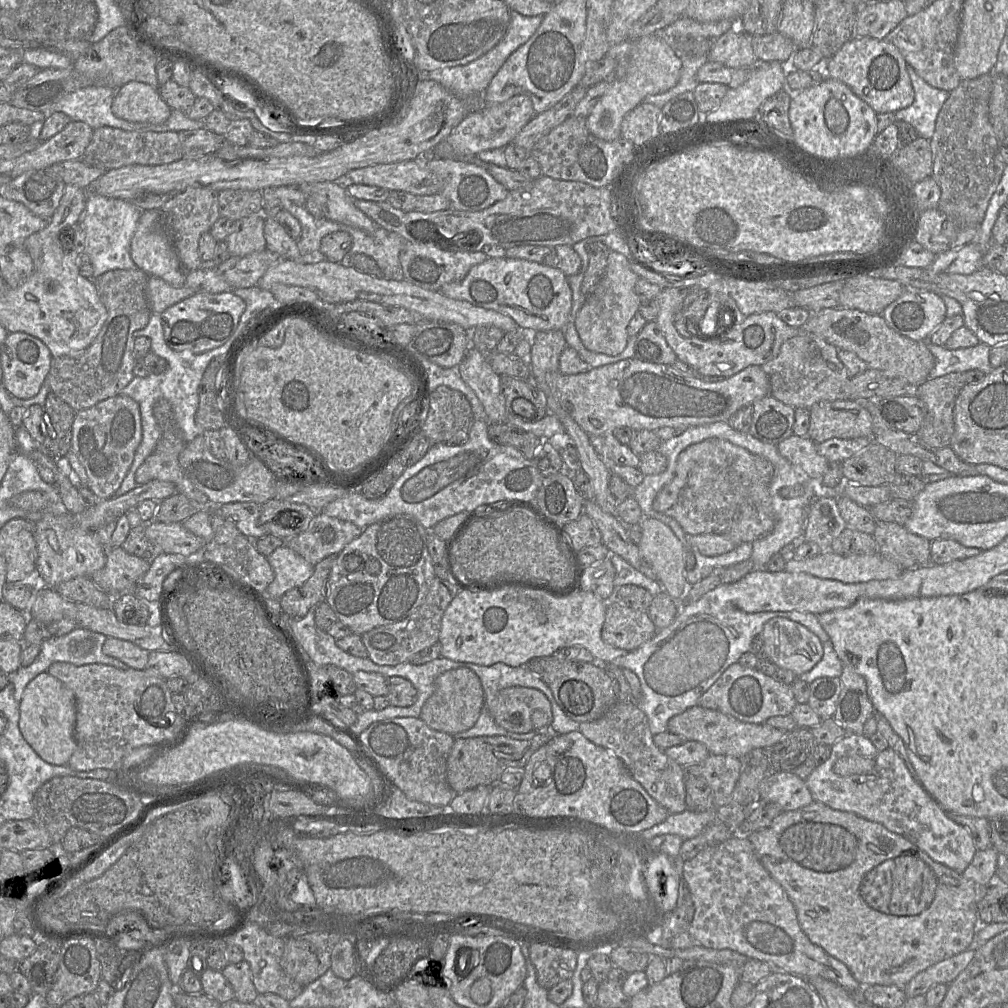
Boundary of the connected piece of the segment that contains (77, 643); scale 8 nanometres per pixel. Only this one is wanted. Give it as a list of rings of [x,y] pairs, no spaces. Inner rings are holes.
[[[77,628],[63,636],[51,636],[41,643],[41,651],[34,662],[26,667],[20,667],[12,676],[10,682],[14,686],[14,698],[20,703],[27,684],[38,674],[46,672],[54,662],[67,662],[75,666],[86,664],[105,664],[118,669],[126,670],[129,667],[122,661],[103,653],[102,647],[107,636],[84,628]]]

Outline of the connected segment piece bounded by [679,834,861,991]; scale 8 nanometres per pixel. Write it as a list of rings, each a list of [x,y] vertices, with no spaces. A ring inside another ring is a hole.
[[[746,834],[709,845],[694,858],[679,862],[681,877],[686,883],[694,905],[694,914],[688,933],[699,944],[711,949],[729,949],[746,956],[769,963],[773,971],[782,971],[801,977],[820,976],[831,980],[847,991],[860,990],[860,983],[853,977],[847,966],[813,944],[802,931],[795,907],[782,886],[761,864],[753,845]]]

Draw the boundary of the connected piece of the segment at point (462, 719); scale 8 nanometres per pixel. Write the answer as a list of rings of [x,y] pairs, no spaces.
[[[457,668],[440,674],[434,683],[434,692],[420,713],[431,729],[455,735],[474,726],[484,705],[484,691],[480,678],[468,668]]]

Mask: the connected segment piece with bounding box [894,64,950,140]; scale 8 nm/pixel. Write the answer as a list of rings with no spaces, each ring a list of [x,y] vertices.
[[[908,64],[907,72],[915,99],[910,106],[896,111],[895,118],[911,124],[920,137],[930,140],[934,134],[937,115],[950,92],[930,86]]]

